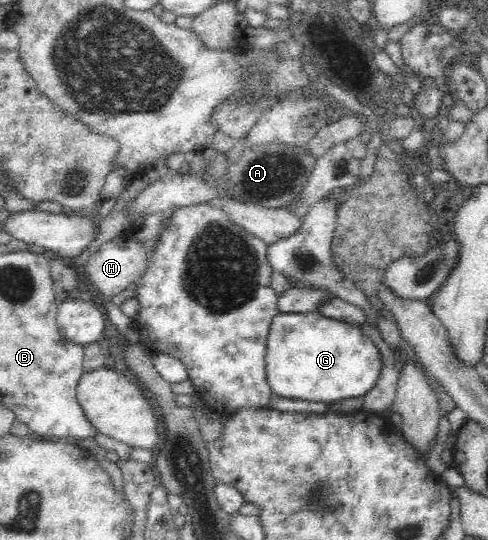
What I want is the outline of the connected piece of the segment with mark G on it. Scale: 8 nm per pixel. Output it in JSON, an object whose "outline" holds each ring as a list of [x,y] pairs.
{"outline":[[[332,296],[317,312],[279,313],[272,321],[266,341],[266,376],[274,395],[289,399],[302,399],[333,403],[350,397],[361,398],[381,375],[382,355],[372,339],[369,339],[360,326],[368,323],[366,315],[359,307]]]}

